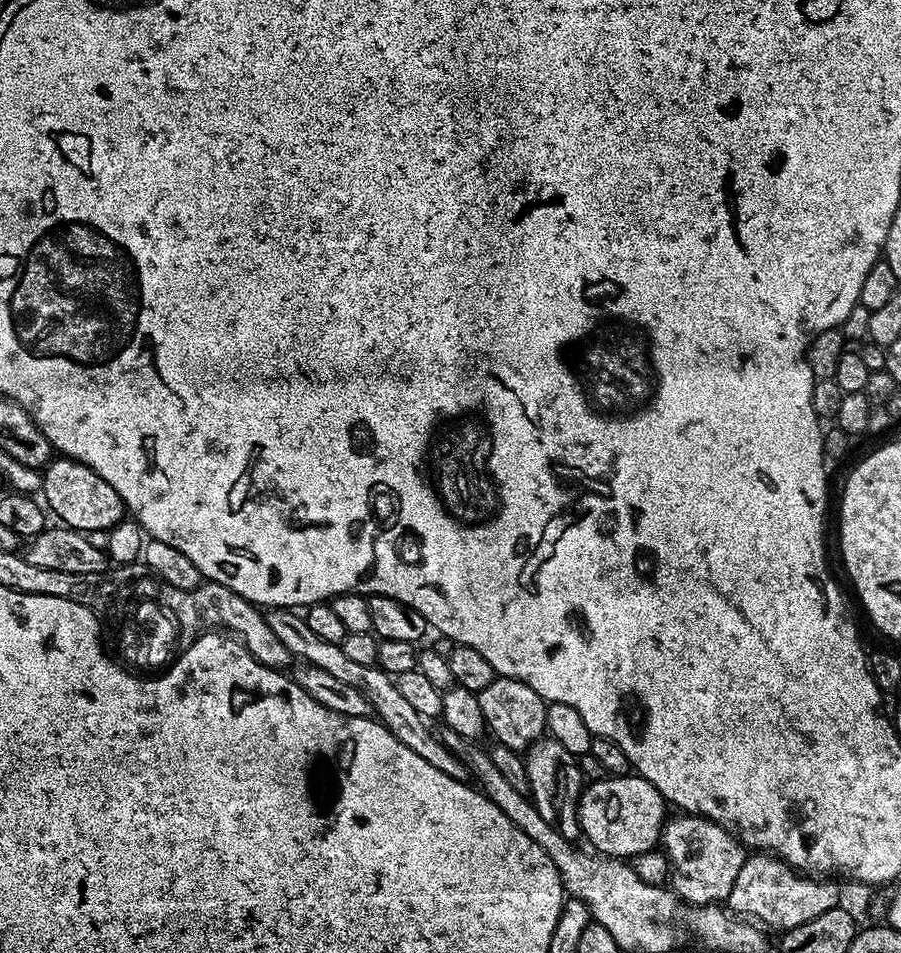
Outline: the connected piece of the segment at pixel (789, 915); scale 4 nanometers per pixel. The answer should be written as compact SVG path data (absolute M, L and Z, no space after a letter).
M752 854L745 859L742 870L738 870L726 904L733 913L751 918L765 929L797 928L810 922L810 918L818 918L818 914L826 914L826 910L835 908L841 903L839 890L824 880L827 879L801 874L797 869L785 864L778 856Z

